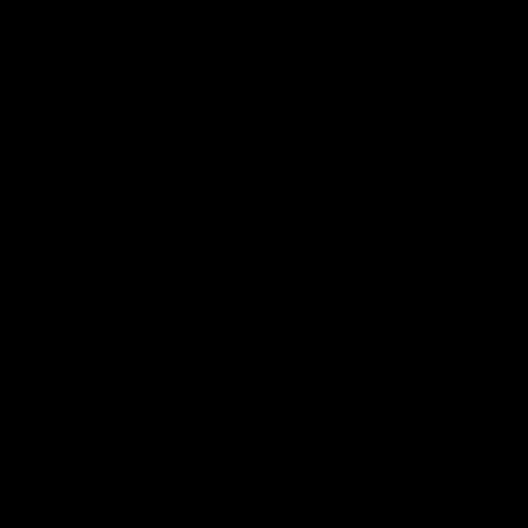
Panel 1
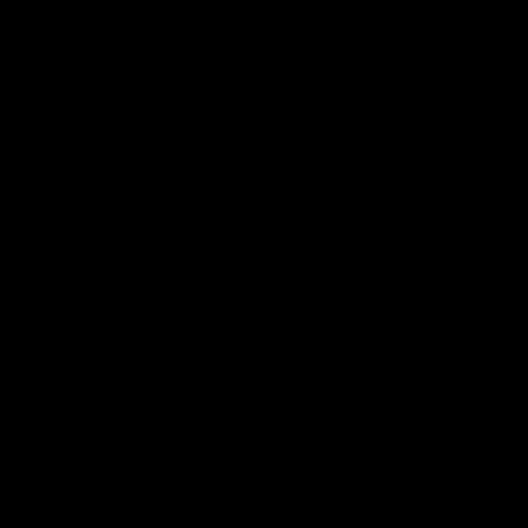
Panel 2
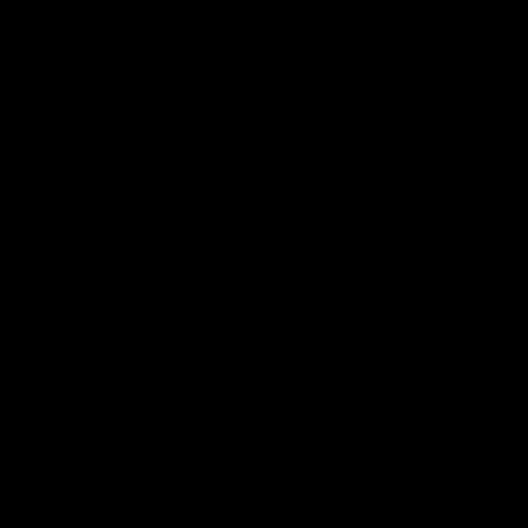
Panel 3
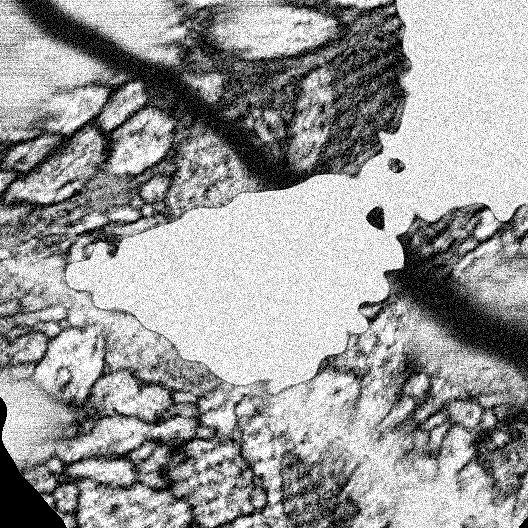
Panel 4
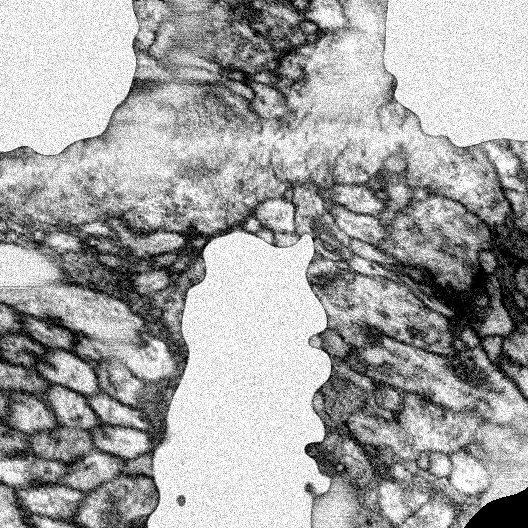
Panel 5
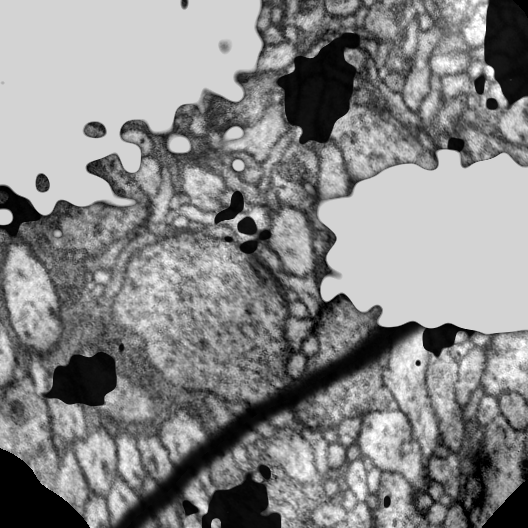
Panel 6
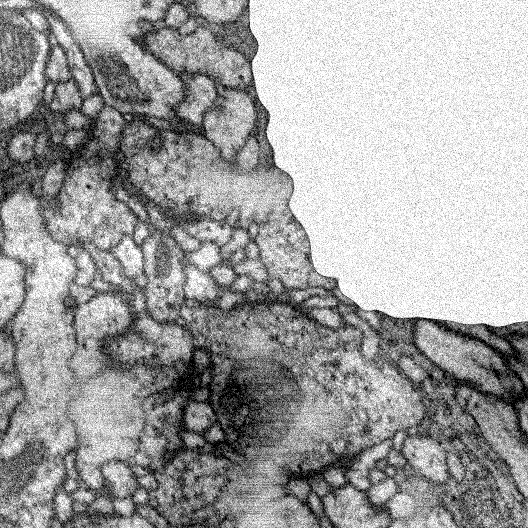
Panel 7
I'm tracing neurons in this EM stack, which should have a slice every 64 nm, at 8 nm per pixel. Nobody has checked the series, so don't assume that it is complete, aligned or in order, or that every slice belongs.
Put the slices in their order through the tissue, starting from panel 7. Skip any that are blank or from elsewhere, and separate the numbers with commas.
7, 5, 4, 6

